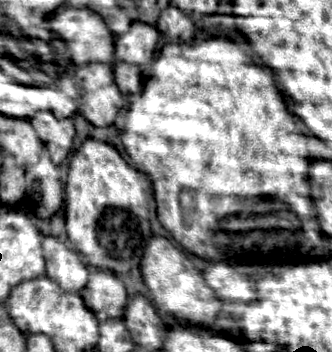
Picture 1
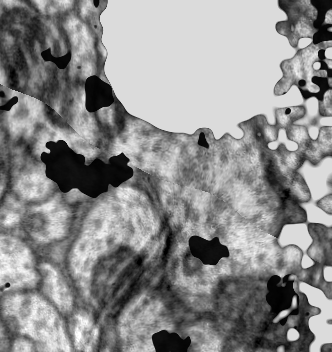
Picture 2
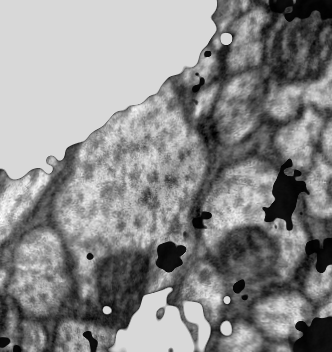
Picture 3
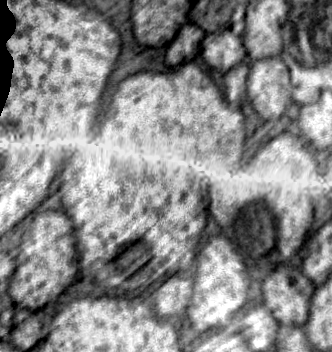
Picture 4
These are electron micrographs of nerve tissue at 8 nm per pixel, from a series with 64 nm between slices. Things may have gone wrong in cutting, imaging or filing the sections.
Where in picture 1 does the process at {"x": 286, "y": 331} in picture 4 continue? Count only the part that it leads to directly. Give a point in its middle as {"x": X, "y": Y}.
{"x": 115, "y": 344}

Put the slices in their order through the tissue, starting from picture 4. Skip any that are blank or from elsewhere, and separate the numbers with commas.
4, 3, 2, 1

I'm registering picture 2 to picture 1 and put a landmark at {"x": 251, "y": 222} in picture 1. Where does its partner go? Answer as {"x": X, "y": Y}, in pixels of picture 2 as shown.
{"x": 247, "y": 289}

